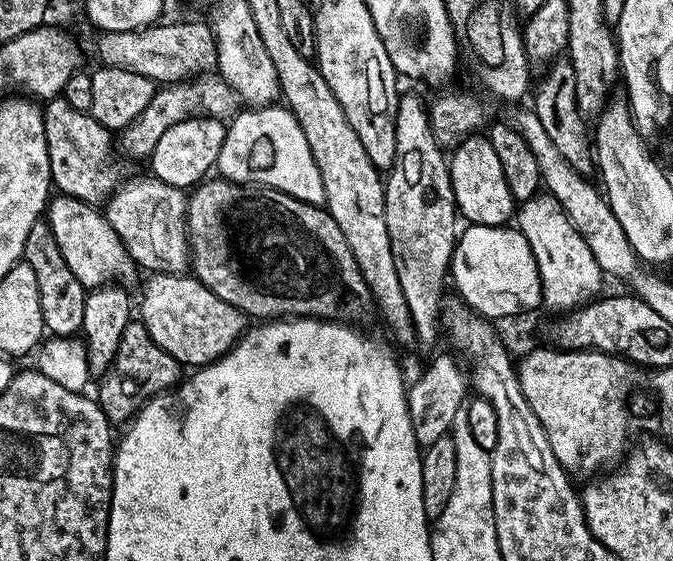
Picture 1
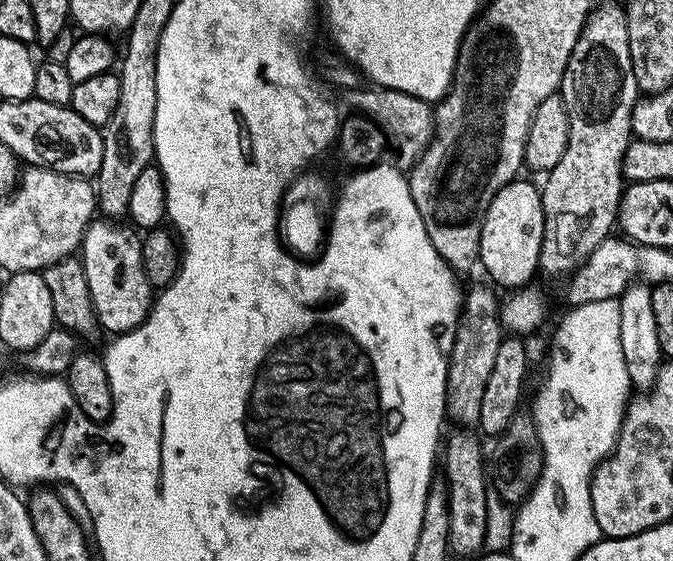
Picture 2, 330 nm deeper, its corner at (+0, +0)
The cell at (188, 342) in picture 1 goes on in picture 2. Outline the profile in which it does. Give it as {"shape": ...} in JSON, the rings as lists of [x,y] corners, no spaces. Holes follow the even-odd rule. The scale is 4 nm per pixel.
{"shape":[[[96,218],[84,231],[84,240],[78,249],[96,317],[105,333],[123,334],[134,330],[146,319],[154,303],[154,289],[142,266],[142,240],[136,235],[137,229],[127,223]]]}

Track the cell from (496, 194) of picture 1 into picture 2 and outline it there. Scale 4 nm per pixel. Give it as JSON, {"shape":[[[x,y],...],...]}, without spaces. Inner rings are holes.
{"shape":[[[525,178],[511,180],[490,202],[482,222],[479,267],[488,271],[487,279],[501,289],[525,287],[540,267],[540,251],[544,237],[544,211],[541,189]]]}

